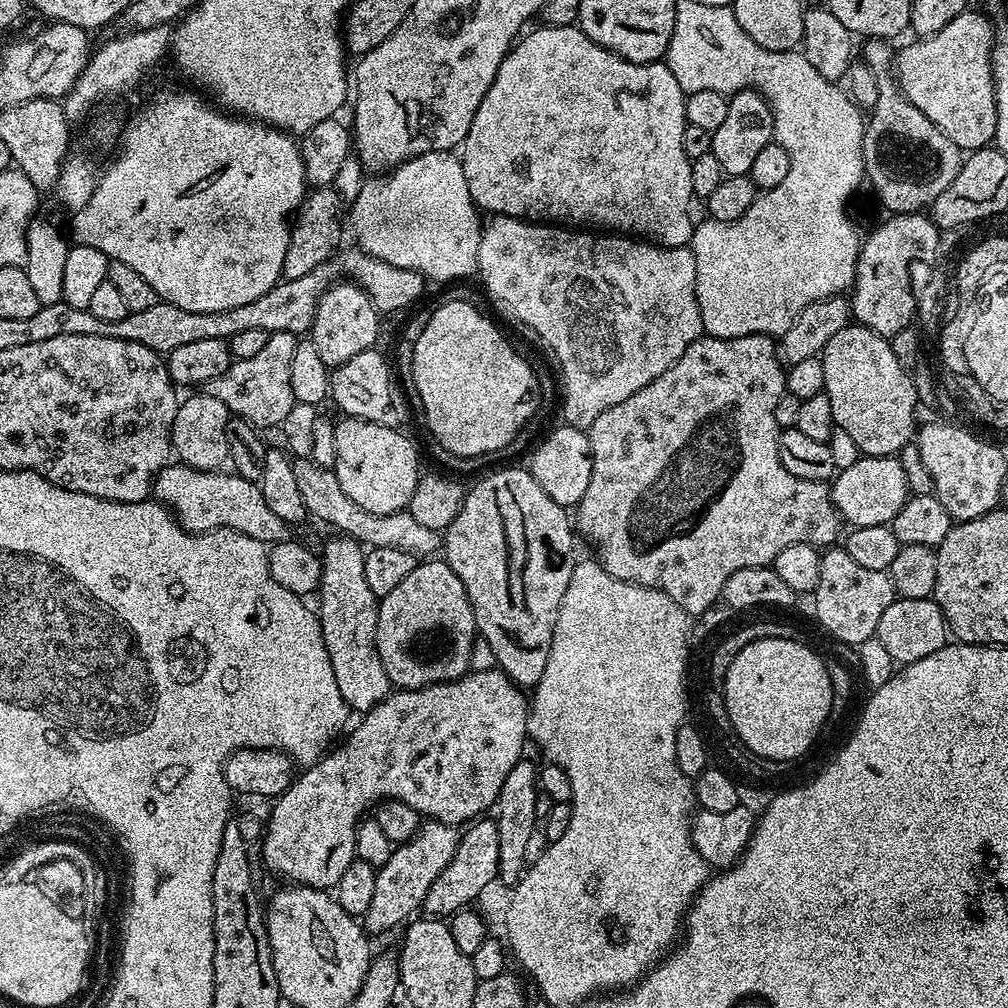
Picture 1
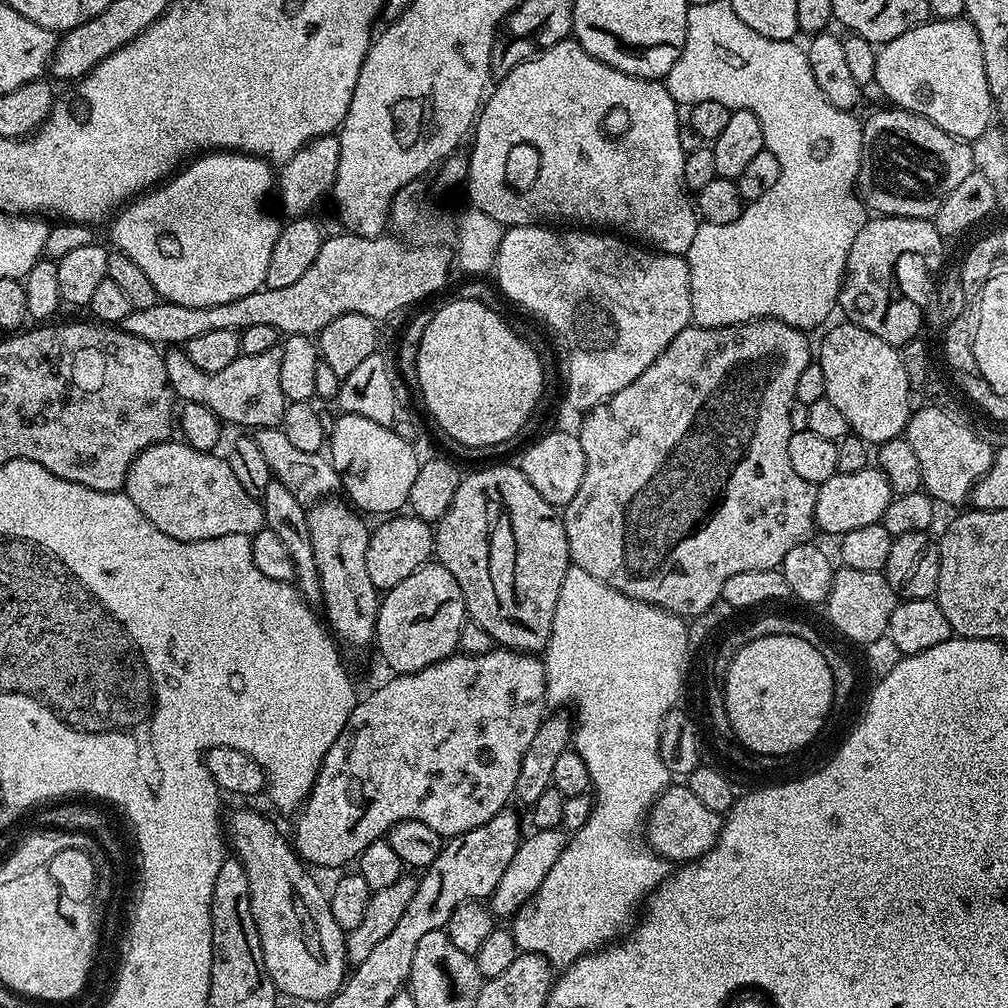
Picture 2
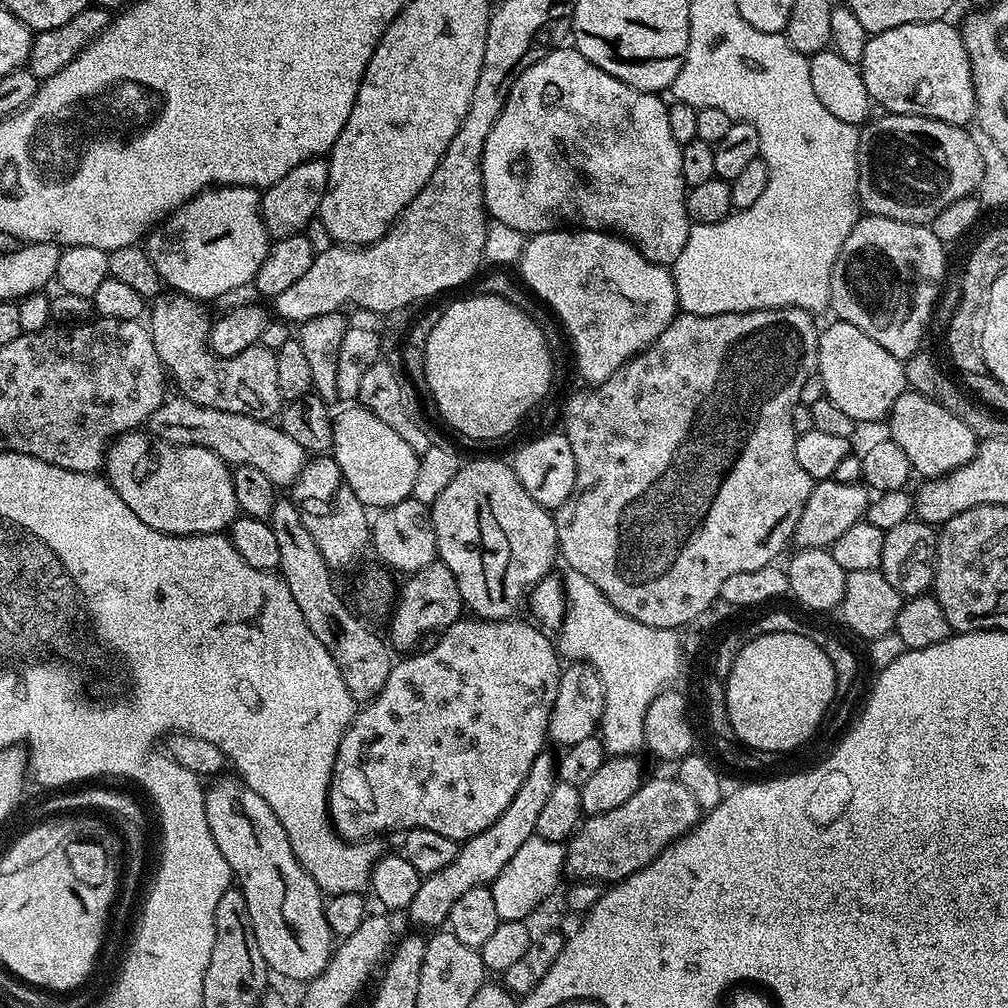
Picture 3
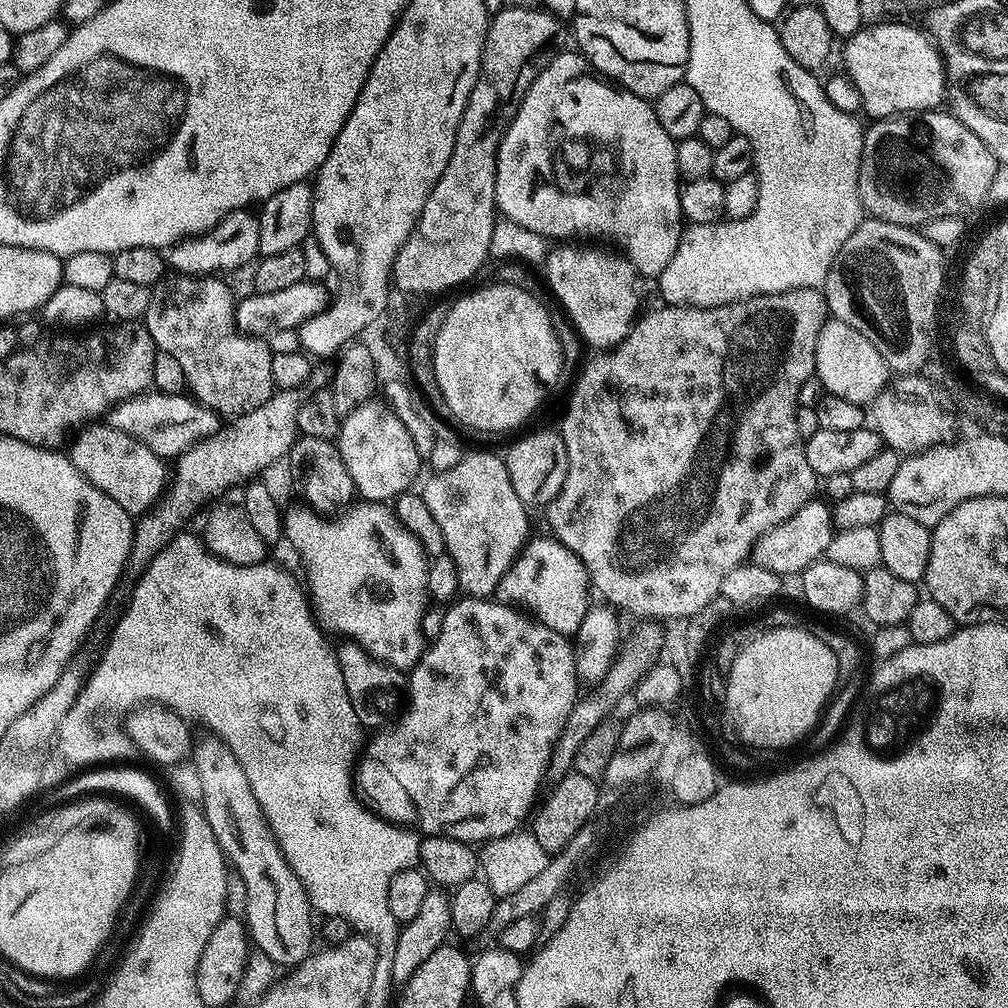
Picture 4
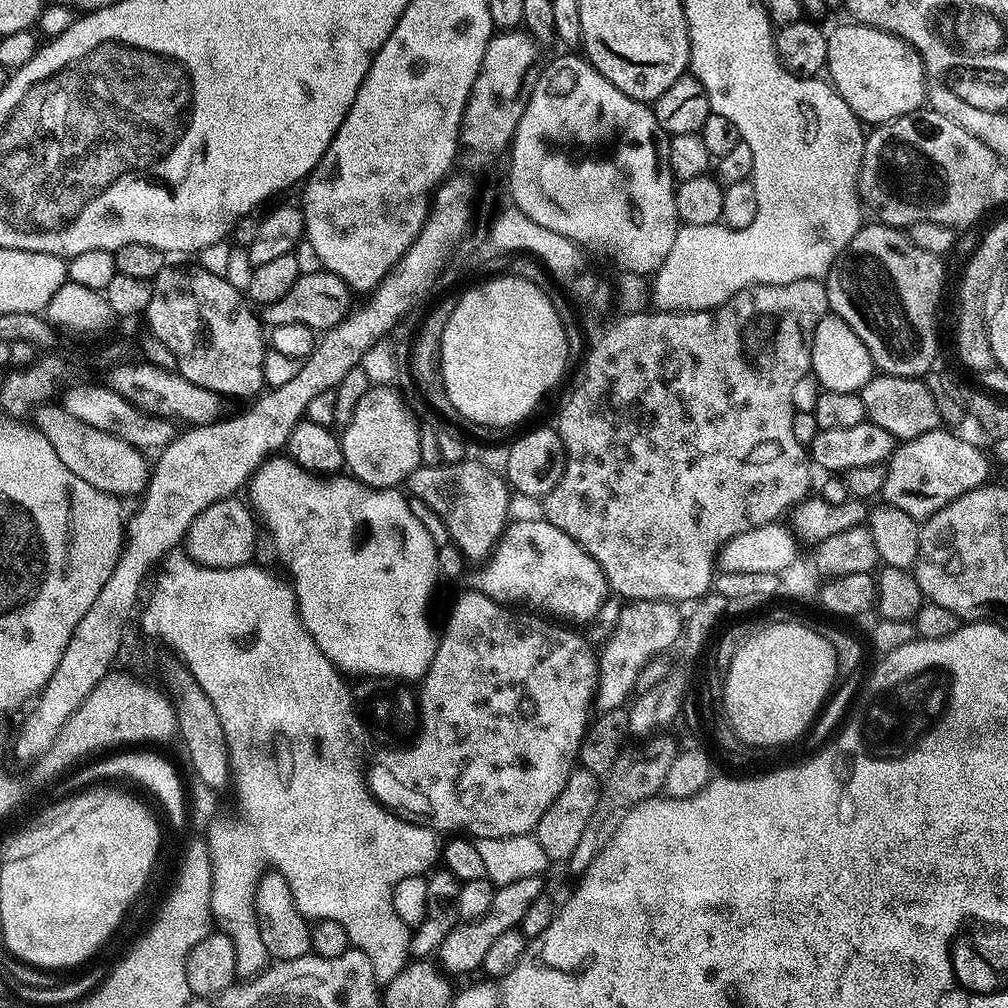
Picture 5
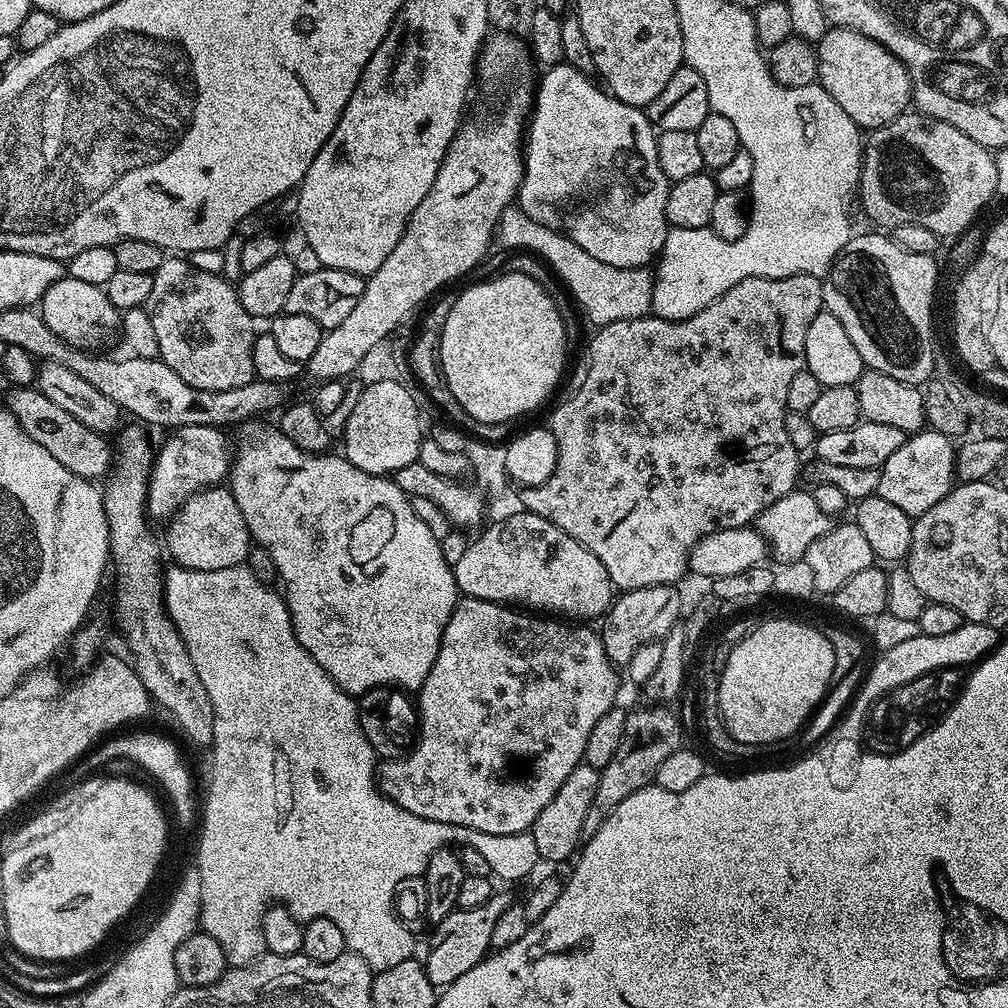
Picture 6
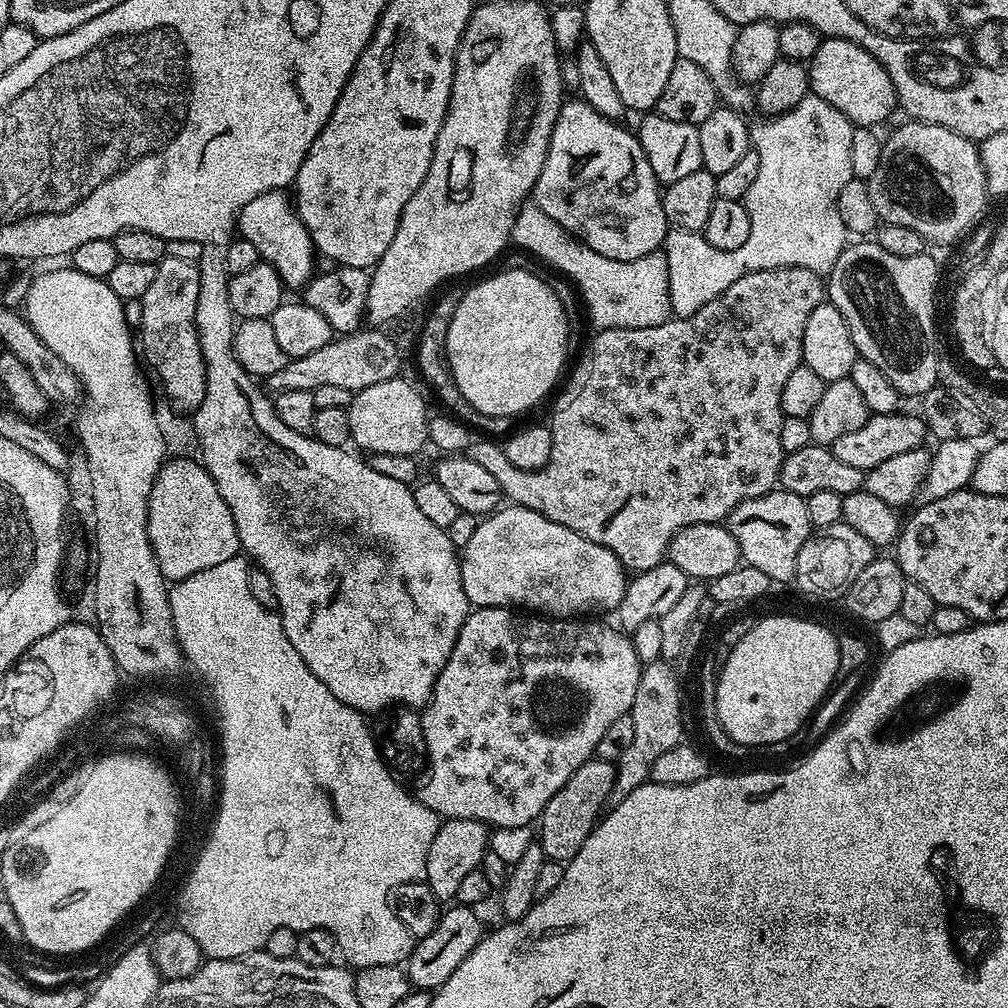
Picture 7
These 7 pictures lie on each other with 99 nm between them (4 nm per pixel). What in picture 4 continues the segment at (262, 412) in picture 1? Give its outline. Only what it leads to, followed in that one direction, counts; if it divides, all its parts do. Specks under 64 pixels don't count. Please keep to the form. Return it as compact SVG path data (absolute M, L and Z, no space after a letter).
M168 274L164 279L159 280L158 283L151 287L150 306L146 310L144 319L142 321L145 328L148 329L150 338L155 342L157 349L161 353L164 352L173 360L174 363L180 367L180 372L184 375L184 380L188 383L187 391L191 393L195 399L199 400L201 404L208 408L213 408L217 416L221 418L235 418L244 416L250 410L258 410L258 406L262 406L264 402L271 398L274 391L272 383L272 375L270 374L270 362L272 361L272 351L268 345L267 339L259 336L246 336L243 333L236 331L236 304L232 300L232 292L223 284L223 279L217 278L215 275L210 276L186 276L183 274Z

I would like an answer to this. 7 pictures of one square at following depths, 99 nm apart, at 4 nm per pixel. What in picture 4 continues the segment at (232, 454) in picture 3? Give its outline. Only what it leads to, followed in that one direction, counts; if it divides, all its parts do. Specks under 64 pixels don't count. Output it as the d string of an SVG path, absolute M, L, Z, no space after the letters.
M149 390L132 396L129 400L116 405L107 413L106 423L111 428L122 430L122 434L130 434L138 442L142 442L154 454L162 458L179 458L186 450L190 450L203 440L219 432L222 427L221 417L213 408L201 404L191 395L179 396L176 392L156 392Z

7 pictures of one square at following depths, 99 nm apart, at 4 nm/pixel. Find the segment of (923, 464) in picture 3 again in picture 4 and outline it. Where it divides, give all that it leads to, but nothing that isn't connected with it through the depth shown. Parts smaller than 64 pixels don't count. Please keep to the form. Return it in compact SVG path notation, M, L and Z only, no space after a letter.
M900 374L883 388L870 405L870 427L877 432L881 441L887 447L901 454L915 454L927 452L930 448L936 448L940 444L951 444L957 439L956 424L952 421L953 413L943 408L936 397L936 390L932 382L921 374Z

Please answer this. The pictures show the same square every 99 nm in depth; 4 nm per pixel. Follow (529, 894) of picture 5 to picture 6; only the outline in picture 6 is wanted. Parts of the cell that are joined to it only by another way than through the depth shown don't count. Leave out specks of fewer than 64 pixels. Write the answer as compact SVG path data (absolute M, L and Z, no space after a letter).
M497 891L482 906L473 908L457 907L456 911L446 914L435 925L432 932L432 941L428 944L428 953L422 956L422 963L430 982L437 989L443 990L454 983L466 970L474 970L478 962L489 955L492 948L492 935L494 934L494 922L506 911L510 903L510 897L506 893Z

